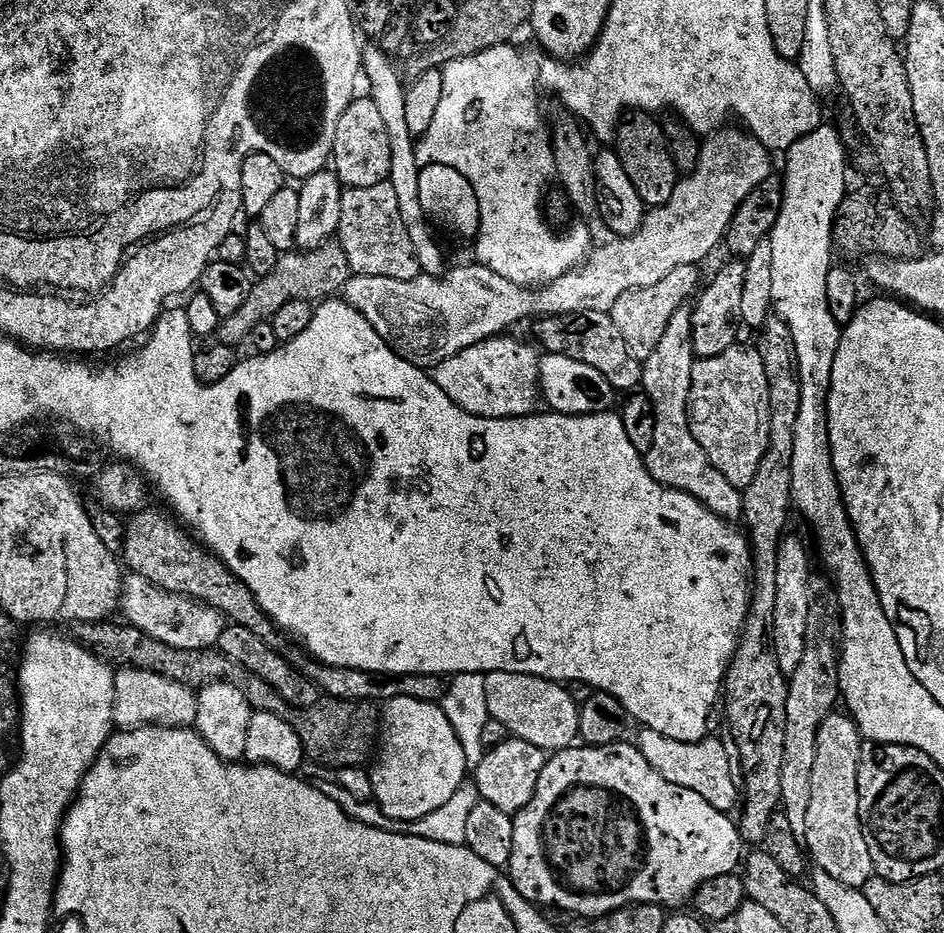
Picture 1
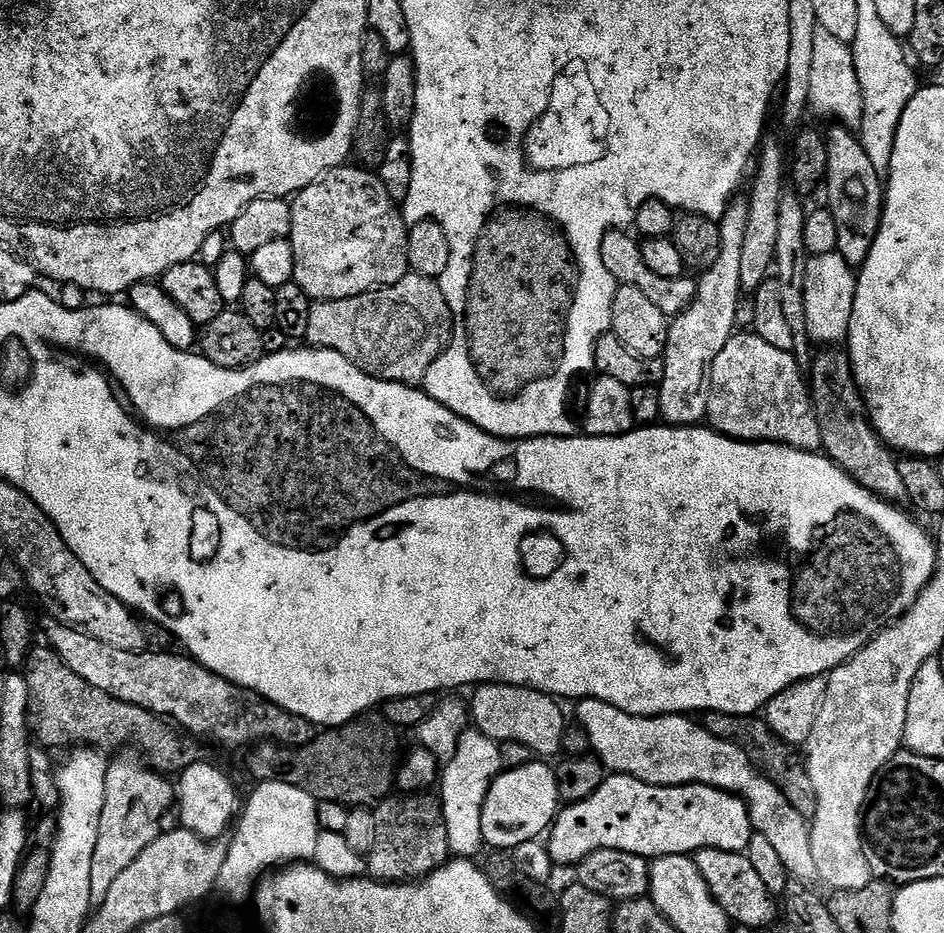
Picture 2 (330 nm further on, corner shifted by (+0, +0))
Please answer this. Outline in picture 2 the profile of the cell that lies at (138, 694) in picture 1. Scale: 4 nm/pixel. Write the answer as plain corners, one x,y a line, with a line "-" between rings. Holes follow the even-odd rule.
113,759
108,766
106,802
102,802
102,822
98,822
98,846
94,846
94,862
90,862
90,894
96,906
106,898
118,874
122,874
122,870
126,870
126,866
130,866
130,862
160,835
160,819
174,804
173,781
141,764
136,760

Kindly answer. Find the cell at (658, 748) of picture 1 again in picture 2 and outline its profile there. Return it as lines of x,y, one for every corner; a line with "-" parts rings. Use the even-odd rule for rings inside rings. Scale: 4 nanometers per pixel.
581,700
575,705
575,723
580,724
589,739
589,746
596,759
604,765
609,773
617,776
633,776
647,784
657,784
663,788
670,786
682,786
683,784
705,784
711,788
717,788
723,792
731,792
733,796
739,796
748,806
750,822
754,832
767,839
774,846
775,853
782,860
789,877
796,882
812,882
817,879
814,866
814,854
810,850
809,821
790,802
786,802
786,794
774,786
774,782
761,774
760,771
746,758
746,754
731,740
723,740
714,734
710,734
695,719
684,714
675,716
631,716
614,706
610,706
601,700

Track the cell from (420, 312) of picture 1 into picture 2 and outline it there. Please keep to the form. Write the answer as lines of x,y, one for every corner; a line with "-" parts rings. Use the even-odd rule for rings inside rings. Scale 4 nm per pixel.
409,274
388,288
363,292
354,298
313,303
306,340
313,348
325,348
342,354
342,358
354,362
358,370
374,378
420,386
424,383
428,367
444,353
446,346
452,341
452,315
450,306
435,279

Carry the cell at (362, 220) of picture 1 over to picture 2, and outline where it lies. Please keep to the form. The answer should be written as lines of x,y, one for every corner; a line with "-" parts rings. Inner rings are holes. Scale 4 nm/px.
364,166
333,168
310,186
296,193
291,201
292,221
287,241
294,250
292,279
314,302
354,298
363,292
388,288
409,275
407,244
409,225
404,223
404,213
397,201
386,194
379,175

